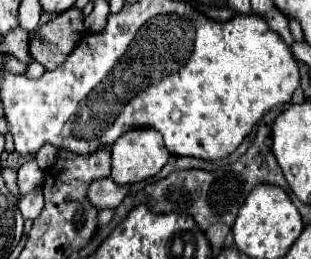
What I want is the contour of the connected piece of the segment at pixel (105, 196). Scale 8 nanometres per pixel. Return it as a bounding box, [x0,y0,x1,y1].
[88,178,128,210]

